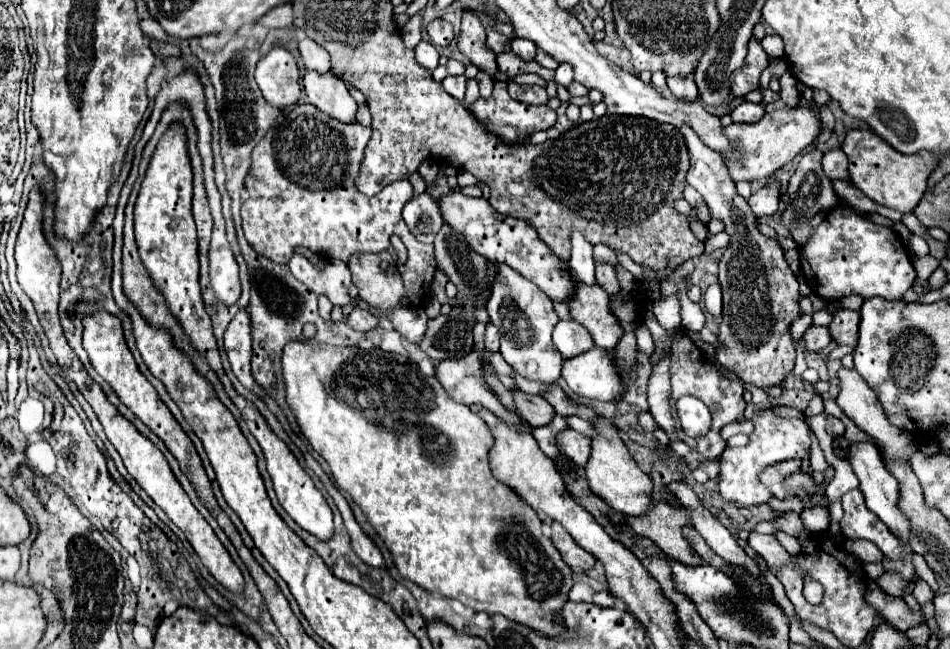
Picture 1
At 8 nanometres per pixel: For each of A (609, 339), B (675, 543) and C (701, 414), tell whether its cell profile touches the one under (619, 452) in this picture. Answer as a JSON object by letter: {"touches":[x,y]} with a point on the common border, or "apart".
{"A":"apart","B":{"touches":[641,515]},"C":"apart"}

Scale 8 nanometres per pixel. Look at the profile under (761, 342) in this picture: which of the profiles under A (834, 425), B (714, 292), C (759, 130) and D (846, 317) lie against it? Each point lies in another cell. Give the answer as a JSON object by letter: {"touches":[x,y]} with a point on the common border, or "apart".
{"A":"apart","B":{"touches":[721,297]},"C":{"touches":[729,171]},"D":"apart"}

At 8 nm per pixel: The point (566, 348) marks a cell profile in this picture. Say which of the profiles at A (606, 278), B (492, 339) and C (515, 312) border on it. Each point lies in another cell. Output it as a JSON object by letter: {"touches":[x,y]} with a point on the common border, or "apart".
{"A":"apart","B":"apart","C":{"touches":[553,341]}}

